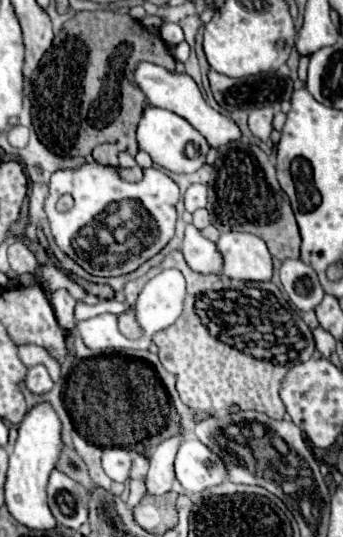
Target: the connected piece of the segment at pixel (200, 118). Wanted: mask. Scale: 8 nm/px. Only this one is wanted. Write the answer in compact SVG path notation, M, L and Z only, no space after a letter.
M140 61L140 63L134 67L134 71L132 71L132 79L134 79L134 83L142 89L142 93L146 95L146 99L148 99L150 105L158 105L158 107L162 107L162 109L170 109L170 111L178 113L180 117L186 117L186 121L190 121L190 123L194 125L194 129L198 129L198 131L206 137L206 141L208 141L212 147L226 145L226 141L236 141L236 139L240 139L240 129L238 129L238 125L236 125L230 117L226 117L226 115L214 111L214 109L204 101L204 97L202 97L198 85L196 85L196 81L194 81L188 73L176 73L176 71L164 69L164 67L160 67L160 65L156 65L156 63Z

